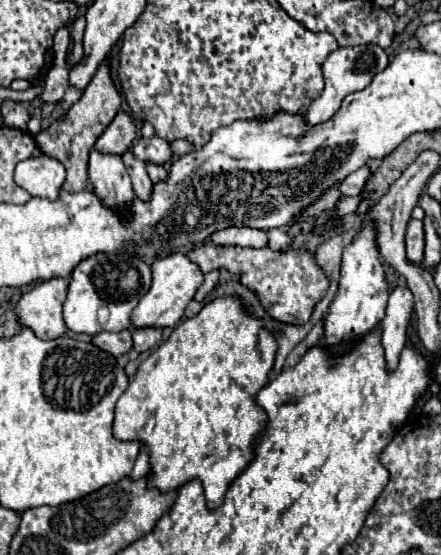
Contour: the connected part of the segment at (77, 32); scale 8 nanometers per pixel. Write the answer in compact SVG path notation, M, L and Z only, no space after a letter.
M77 17L71 25L71 37L73 37L73 43L79 45L81 39L83 39L83 31L85 31L85 17Z

